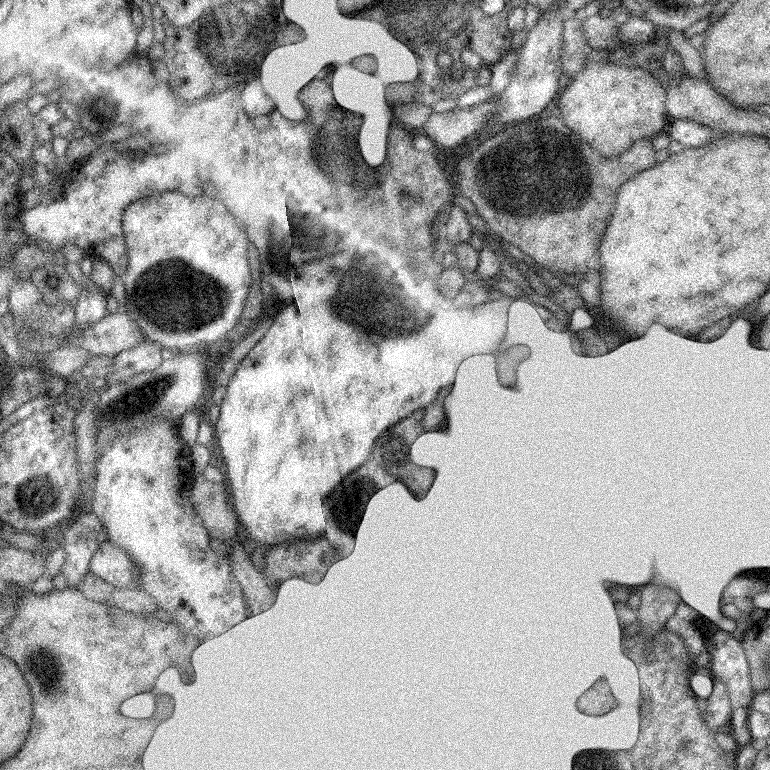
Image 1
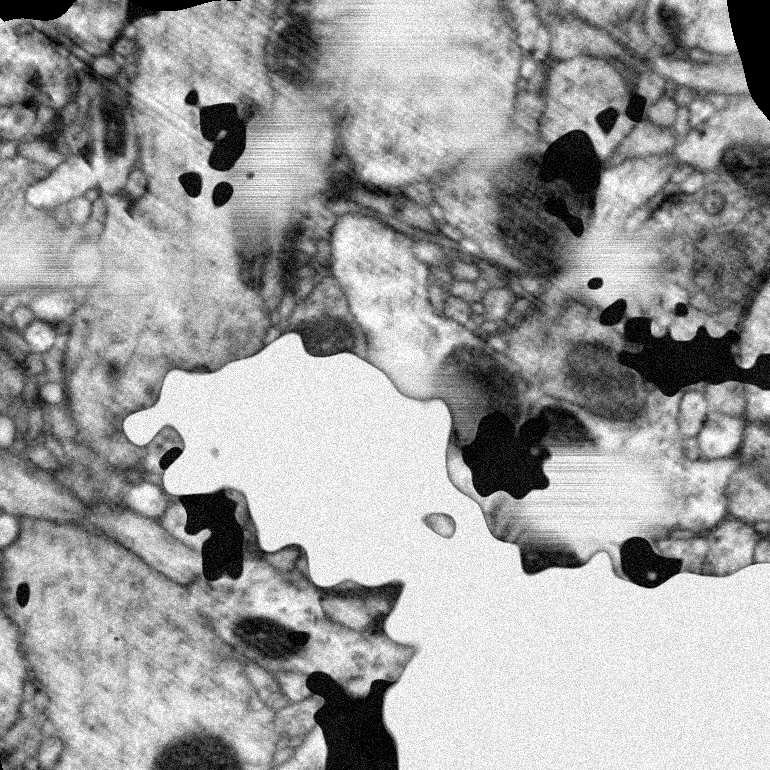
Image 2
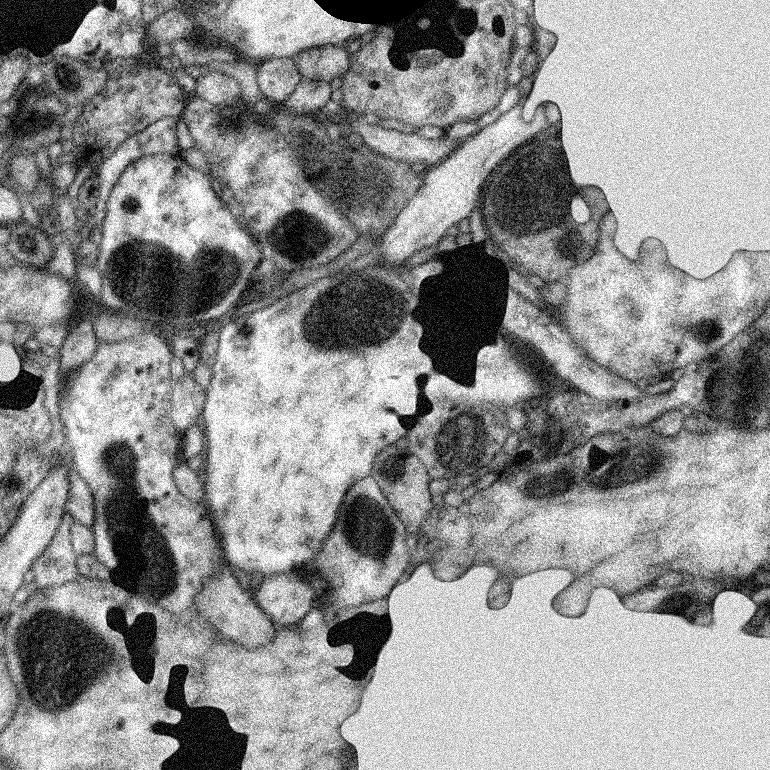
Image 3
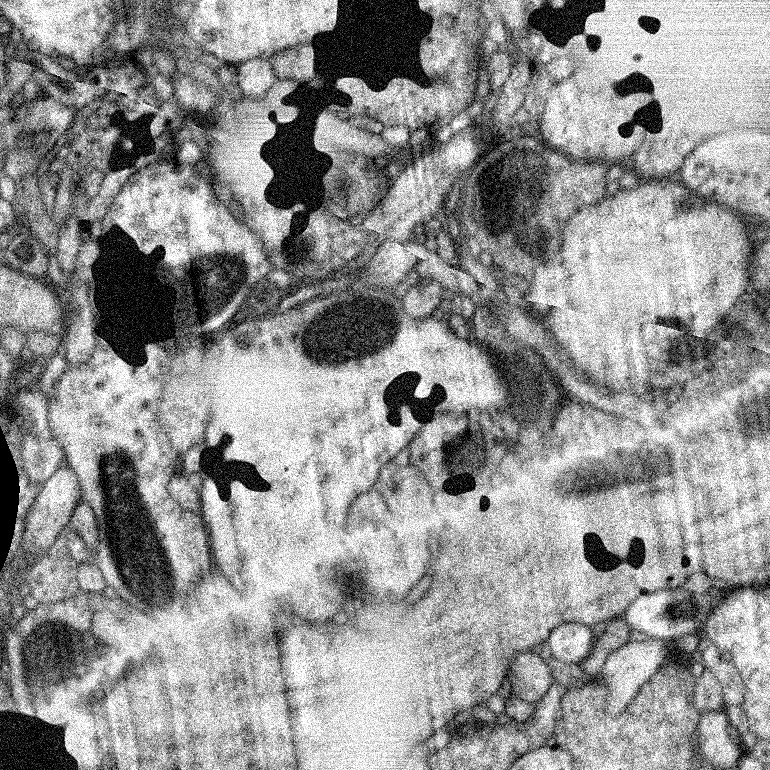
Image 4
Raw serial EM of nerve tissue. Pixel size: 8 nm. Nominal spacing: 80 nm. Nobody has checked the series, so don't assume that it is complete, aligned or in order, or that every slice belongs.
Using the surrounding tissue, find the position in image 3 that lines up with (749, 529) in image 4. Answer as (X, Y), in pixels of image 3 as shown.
(723, 529)

